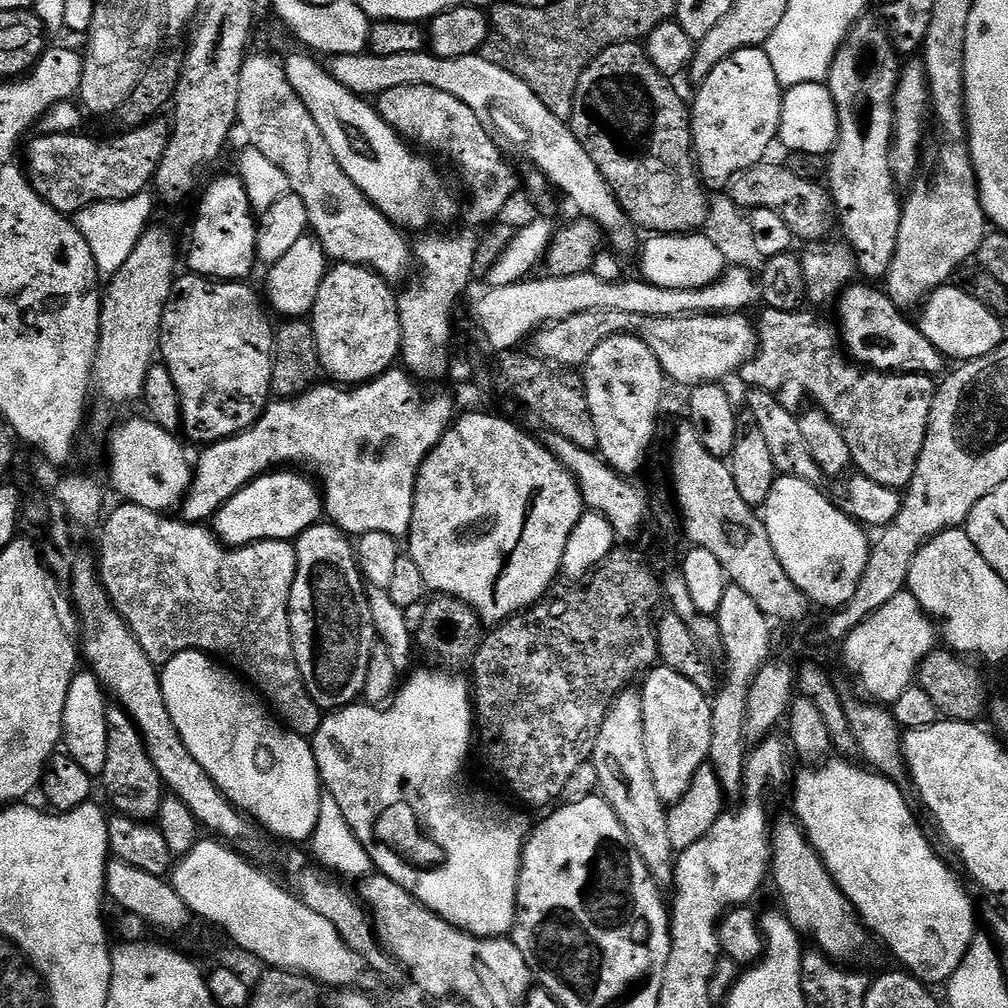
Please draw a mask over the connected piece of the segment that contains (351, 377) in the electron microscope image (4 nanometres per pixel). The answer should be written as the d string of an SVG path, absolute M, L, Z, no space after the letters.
M357 264L329 267L310 313L325 377L340 386L369 384L400 360L402 330L396 297L393 285L370 268Z

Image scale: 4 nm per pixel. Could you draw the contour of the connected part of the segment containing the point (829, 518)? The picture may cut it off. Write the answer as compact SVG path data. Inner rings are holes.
M777 475L770 498L764 503L762 519L794 586L798 586L809 601L816 603L817 600L827 610L835 610L848 604L850 598L854 598L854 590L858 590L858 582L866 570L870 536L820 491L817 485L802 478Z

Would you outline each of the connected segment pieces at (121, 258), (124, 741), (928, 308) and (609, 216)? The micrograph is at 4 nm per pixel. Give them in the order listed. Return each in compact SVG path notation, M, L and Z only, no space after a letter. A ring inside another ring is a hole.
M145 190L129 200L109 204L91 204L89 208L83 208L81 212L75 213L76 228L82 234L82 238L86 238L86 246L94 256L96 270L101 277L107 278L118 270L122 270L134 246L138 246L138 238L142 238L142 234L150 226L151 220L148 219L152 216L152 200L154 201L153 193Z
M112 706L108 708L108 732L109 742L102 781L113 806L116 807L113 809L122 816L145 822L151 821L160 809L160 802L166 795L166 789L160 780L158 770L154 770L154 764L150 762L140 731L136 729L136 724L123 708Z
M955 286L936 289L927 300L923 301L919 312L918 327L920 332L949 361L977 360L1005 343L1004 328L1000 325L1003 324L1001 317L986 310L986 306L982 306L982 302L970 298L970 294L966 294Z
M428 50L414 54L386 54L385 56L373 56L367 51L362 51L358 54L331 57L327 61L326 67L328 73L338 83L346 86L346 90L365 98L381 96L386 90L394 90L398 86L434 86L434 90L442 90L445 94L451 94L454 98L458 98L458 102L466 102L466 106L470 106L470 110L474 110L478 114L483 113L484 100L493 100L498 111L505 112L510 119L517 120L528 131L528 156L536 163L533 164L535 171L542 173L555 191L557 188L562 195L569 196L573 206L580 211L577 213L583 219L596 223L606 235L607 243L609 245L612 243L611 247L617 253L625 254L624 252L633 251L632 253L635 253L637 251L637 229L630 223L622 205L617 202L606 178L602 178L598 166L594 166L590 154L586 154L586 150L582 150L582 142L578 142L578 138L572 133L569 121L558 118L558 114L553 114L542 103L542 98L538 98L538 94L534 94L534 90L530 90L530 86L526 86L526 82L522 82L522 78L510 74L510 70L502 70L502 66L494 66L494 62L486 62L486 58L482 54L463 56L462 58L438 58Z

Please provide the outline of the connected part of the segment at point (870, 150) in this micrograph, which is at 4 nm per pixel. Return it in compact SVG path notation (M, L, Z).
M865 14L852 25L848 37L841 42L838 54L830 66L826 83L836 103L840 133L836 139L836 147L832 149L826 164L826 187L832 193L832 203L838 213L838 228L844 231L843 239L856 255L859 275L869 281L880 282L887 277L890 262L894 262L894 250L898 250L898 226L904 213L902 196L896 193L896 176L890 170L894 122L892 99L896 93L902 60L896 47L892 45L887 27L883 23L876 24L877 17L873 16Z

